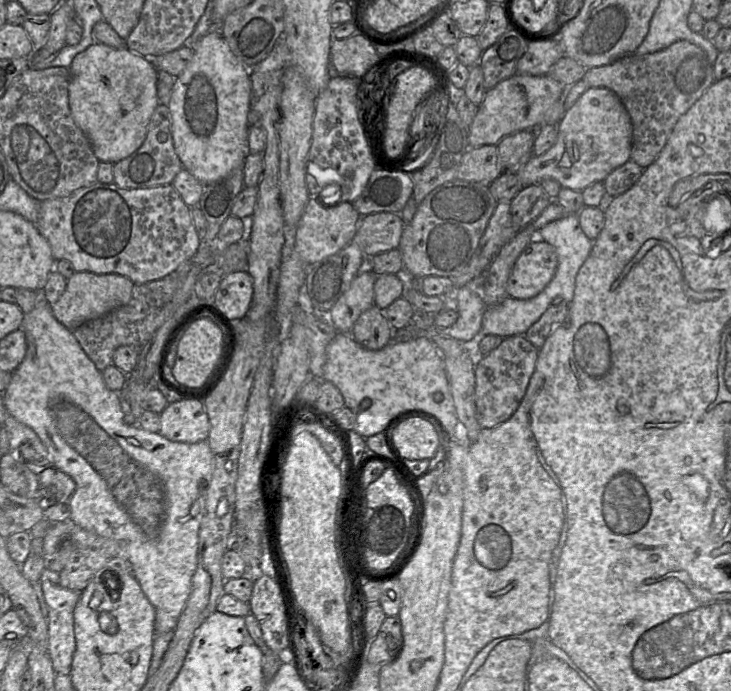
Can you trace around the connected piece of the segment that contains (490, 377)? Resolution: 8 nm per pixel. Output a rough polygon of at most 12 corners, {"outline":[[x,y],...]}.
{"outline":[[525,336],[476,358],[476,418],[508,420],[538,359]]}

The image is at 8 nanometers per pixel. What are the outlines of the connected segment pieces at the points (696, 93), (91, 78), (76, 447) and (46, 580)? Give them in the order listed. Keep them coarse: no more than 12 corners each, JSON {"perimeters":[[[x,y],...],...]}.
{"perimeters":[[[687,40],[586,68],[620,98],[645,169],[714,83]],[[97,44],[69,71],[70,111],[97,159],[138,150],[158,71]],[[43,290],[4,406],[172,632],[208,441],[126,426]],[[45,568],[48,653],[56,674],[70,673],[80,592]]]}

